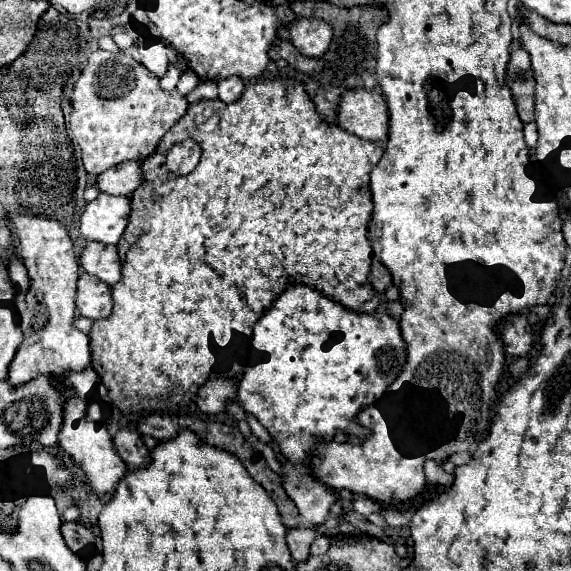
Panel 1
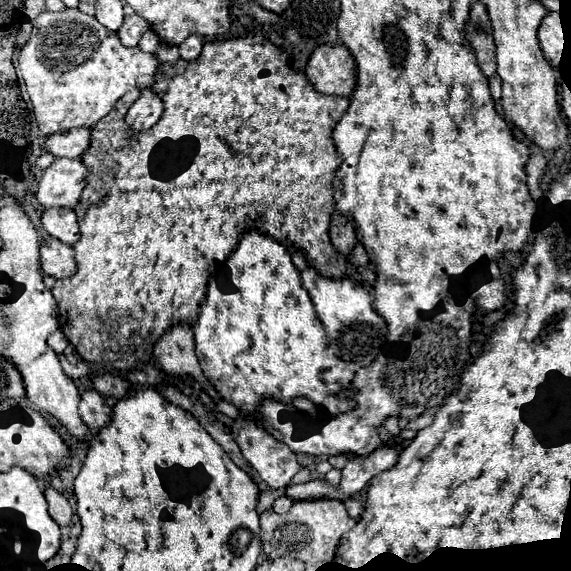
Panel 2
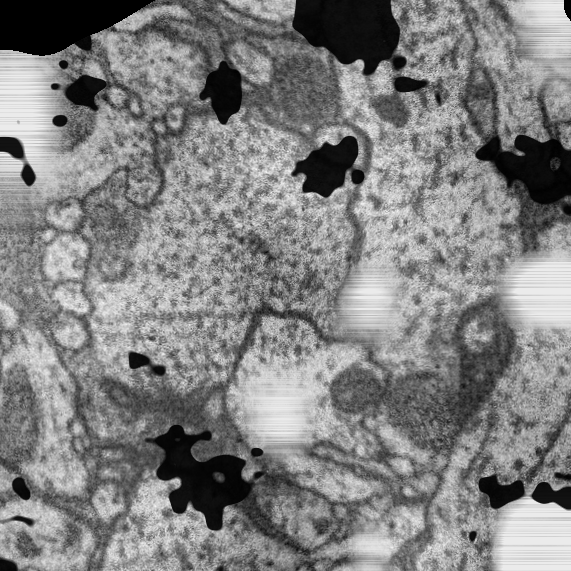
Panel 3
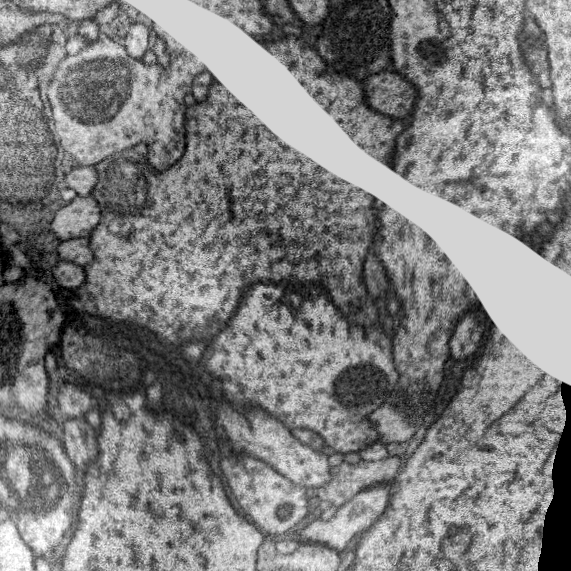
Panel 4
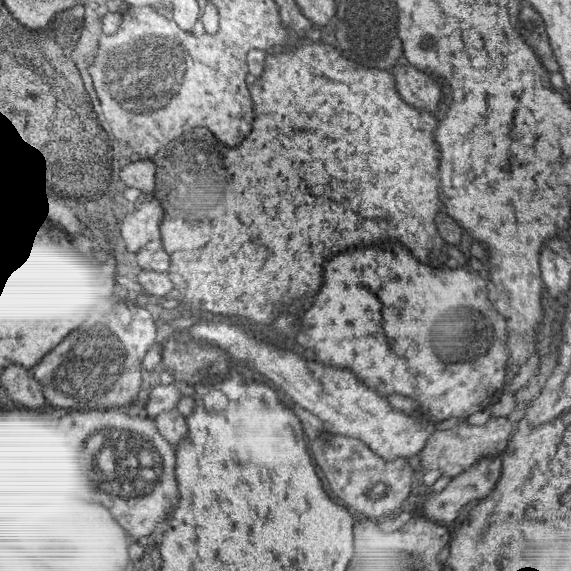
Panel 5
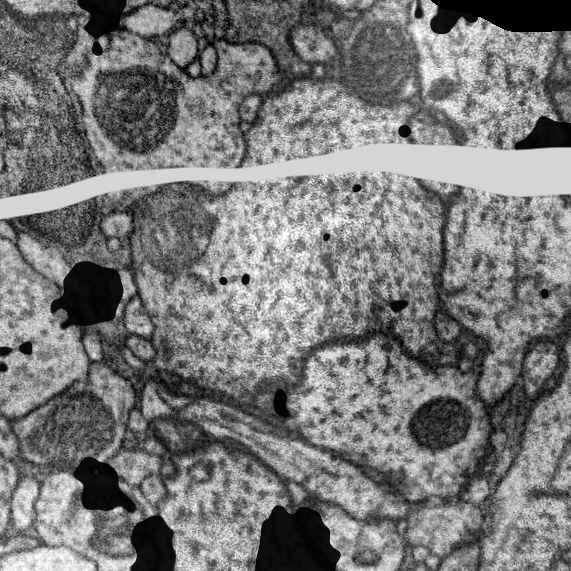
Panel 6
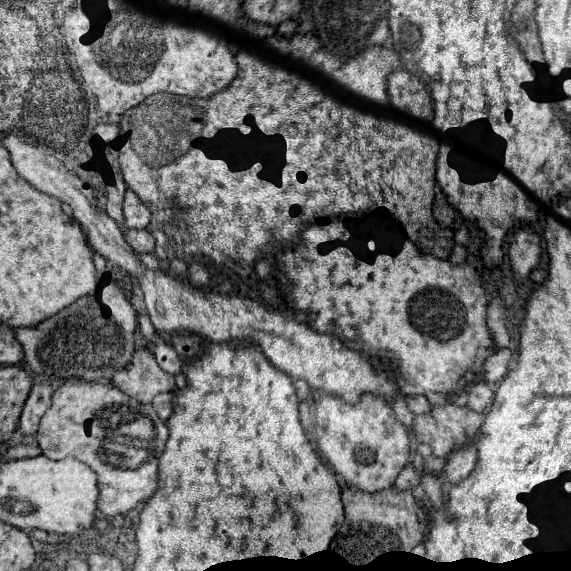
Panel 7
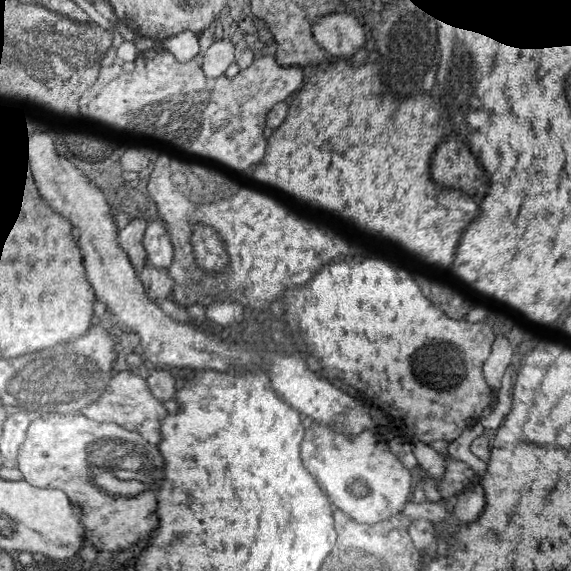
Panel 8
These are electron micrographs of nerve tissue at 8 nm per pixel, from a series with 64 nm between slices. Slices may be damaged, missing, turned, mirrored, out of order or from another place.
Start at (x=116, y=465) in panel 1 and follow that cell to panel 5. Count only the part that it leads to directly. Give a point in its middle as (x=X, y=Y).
(x=99, y=363)

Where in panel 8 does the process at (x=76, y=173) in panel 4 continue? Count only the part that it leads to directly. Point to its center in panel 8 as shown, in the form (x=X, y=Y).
(x=133, y=162)

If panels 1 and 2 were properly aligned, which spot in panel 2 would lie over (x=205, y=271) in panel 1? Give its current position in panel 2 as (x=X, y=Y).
(x=164, y=219)

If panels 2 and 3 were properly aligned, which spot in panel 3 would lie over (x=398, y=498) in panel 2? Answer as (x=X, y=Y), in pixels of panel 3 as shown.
(x=433, y=566)

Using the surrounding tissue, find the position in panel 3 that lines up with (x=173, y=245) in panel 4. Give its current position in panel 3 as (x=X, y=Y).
(x=177, y=278)

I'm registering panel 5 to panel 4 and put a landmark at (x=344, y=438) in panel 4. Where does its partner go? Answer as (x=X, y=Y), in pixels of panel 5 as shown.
(x=448, y=401)

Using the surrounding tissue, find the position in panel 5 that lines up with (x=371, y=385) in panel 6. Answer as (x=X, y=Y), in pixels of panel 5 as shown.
(x=384, y=288)

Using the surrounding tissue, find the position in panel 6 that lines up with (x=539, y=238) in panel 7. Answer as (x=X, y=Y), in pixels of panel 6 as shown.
(x=558, y=346)

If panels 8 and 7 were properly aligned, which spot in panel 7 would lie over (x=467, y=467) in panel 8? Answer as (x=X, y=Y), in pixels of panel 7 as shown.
(x=467, y=423)

